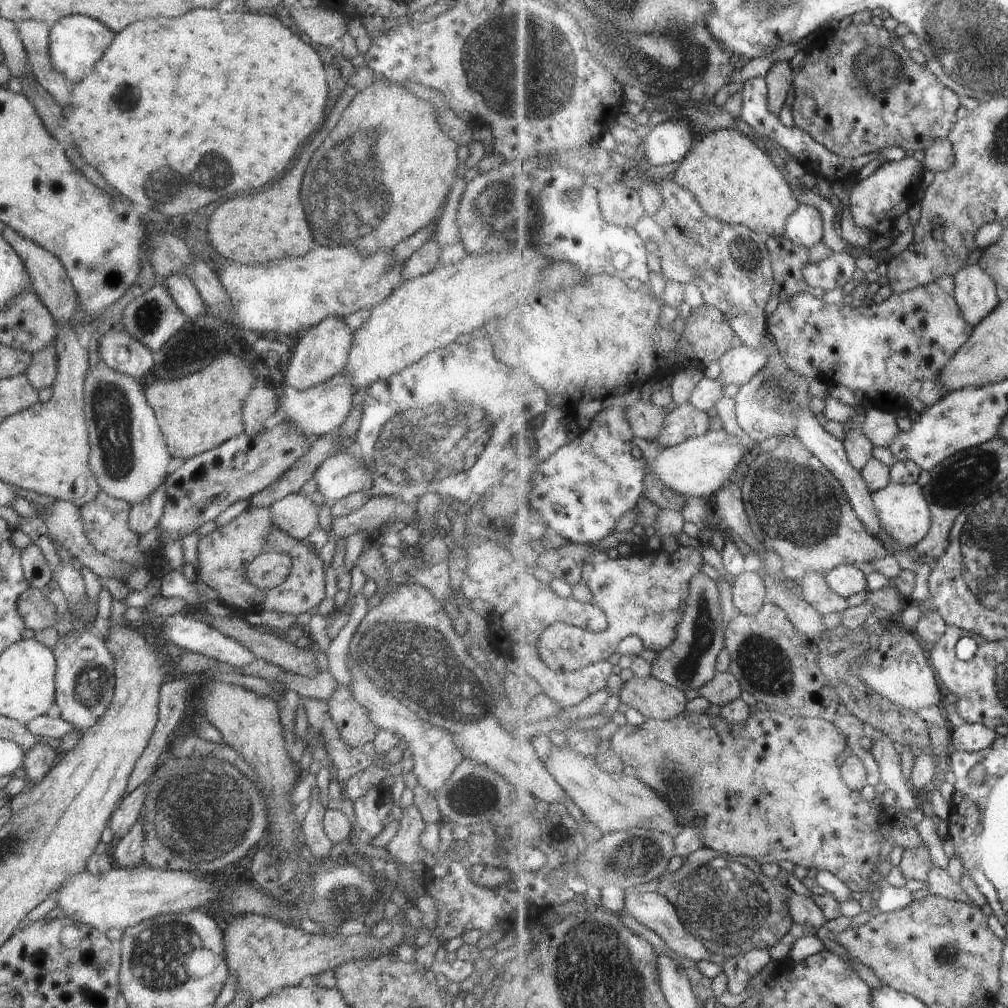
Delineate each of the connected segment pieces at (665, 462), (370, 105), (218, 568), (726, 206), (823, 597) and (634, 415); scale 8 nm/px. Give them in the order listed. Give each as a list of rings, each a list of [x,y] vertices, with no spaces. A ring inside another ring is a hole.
[[[721,429],[710,431],[703,437],[688,439],[679,445],[666,447],[656,458],[650,460],[648,474],[656,475],[684,500],[705,497],[712,501],[716,492],[724,488],[738,464],[748,457],[749,451],[740,440]]]
[[[374,81],[368,88],[362,89],[362,92],[355,94],[346,110],[342,113],[338,124],[334,130],[330,130],[330,138],[322,140],[322,148],[318,148],[318,152],[314,152],[314,156],[310,158],[310,164],[304,172],[304,180],[302,180],[302,206],[304,206],[304,214],[308,220],[309,230],[314,237],[316,244],[322,246],[351,246],[356,247],[361,255],[371,255],[380,249],[393,248],[401,243],[402,240],[412,236],[415,232],[422,230],[425,226],[436,223],[438,216],[441,214],[445,200],[451,191],[451,186],[459,176],[460,167],[456,158],[456,149],[458,145],[439,127],[439,118],[437,117],[437,108],[418,98],[412,91],[392,82],[391,85],[377,83]]]
[[[271,507],[246,508],[227,524],[216,527],[209,535],[202,537],[198,543],[198,564],[200,575],[206,584],[218,594],[220,600],[235,611],[260,613],[263,610],[288,613],[297,616],[319,606],[325,598],[324,563],[318,555],[306,547],[302,541],[292,538],[278,526],[273,525]],[[277,552],[287,554],[293,562],[292,574],[280,585],[269,590],[260,590],[248,579],[245,580],[247,566],[262,553]]]
[[[732,127],[708,133],[678,168],[674,178],[698,195],[711,217],[746,225],[757,233],[777,238],[786,236],[789,218],[802,206],[794,195],[789,177],[784,175],[757,141]]]
[[[812,571],[802,580],[801,585],[804,599],[823,615],[829,612],[830,614],[832,612],[844,613],[851,607],[847,598],[834,590],[827,573]]]
[[[643,400],[627,408],[627,415],[635,436],[648,441],[658,441],[668,414],[664,407]]]

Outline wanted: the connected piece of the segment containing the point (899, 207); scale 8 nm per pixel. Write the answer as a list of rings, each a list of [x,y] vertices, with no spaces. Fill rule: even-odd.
[[[912,155],[903,161],[888,161],[882,164],[867,179],[860,181],[853,188],[850,208],[856,225],[861,228],[874,230],[874,241],[881,243],[881,238],[886,236],[896,226],[901,214],[910,212],[914,204],[920,202],[918,192],[924,182],[926,164],[919,162]]]

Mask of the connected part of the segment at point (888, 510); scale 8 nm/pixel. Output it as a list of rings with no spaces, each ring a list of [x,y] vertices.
[[[893,482],[888,488],[873,493],[873,497],[887,533],[892,534],[901,543],[916,546],[929,535],[933,527],[933,512],[925,489],[920,484]]]

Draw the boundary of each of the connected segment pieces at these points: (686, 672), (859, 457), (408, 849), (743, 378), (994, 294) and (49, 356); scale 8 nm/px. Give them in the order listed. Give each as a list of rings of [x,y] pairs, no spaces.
[[[702,572],[695,576],[693,582],[677,640],[662,651],[653,663],[654,676],[665,680],[670,686],[681,688],[684,692],[694,688],[700,690],[717,677],[718,656],[727,646],[727,628],[724,626],[724,608],[718,583]]]
[[[850,420],[846,426],[849,426],[843,440],[846,454],[848,454],[850,462],[854,464],[854,468],[858,468],[858,471],[862,471],[869,460],[874,458],[872,454],[874,454],[874,450],[876,450],[877,446],[867,435],[864,423],[856,423]]]
[[[414,804],[403,808],[397,834],[386,846],[389,854],[399,863],[406,865],[421,862],[426,851],[420,846],[420,834],[425,822]]]
[[[746,344],[732,348],[721,360],[724,384],[737,384],[742,387],[748,384],[771,359],[772,351],[769,344],[761,349],[753,349]]]
[[[965,265],[955,276],[957,301],[970,325],[977,327],[993,314],[1002,301],[994,277],[984,267]]]
[[[54,344],[31,354],[31,363],[25,375],[36,389],[52,388],[57,376],[57,350]]]

